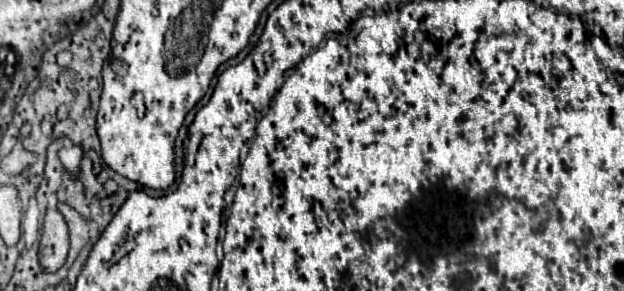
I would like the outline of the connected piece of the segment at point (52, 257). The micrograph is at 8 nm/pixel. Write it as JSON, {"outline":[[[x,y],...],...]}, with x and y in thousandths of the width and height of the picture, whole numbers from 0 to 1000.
{"outline":[[[77,718],[64,821],[64,911],[71,931],[87,938],[93,931],[109,876],[109,773],[103,746],[90,718]]]}

